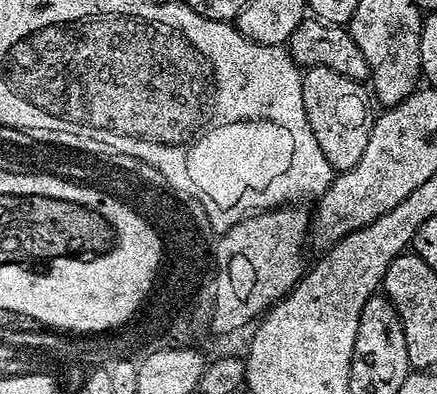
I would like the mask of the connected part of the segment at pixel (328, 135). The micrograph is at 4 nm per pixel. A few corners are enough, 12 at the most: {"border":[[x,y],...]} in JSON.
{"border":[[337,70],[303,72],[307,121],[336,173],[361,162],[368,89]]}

